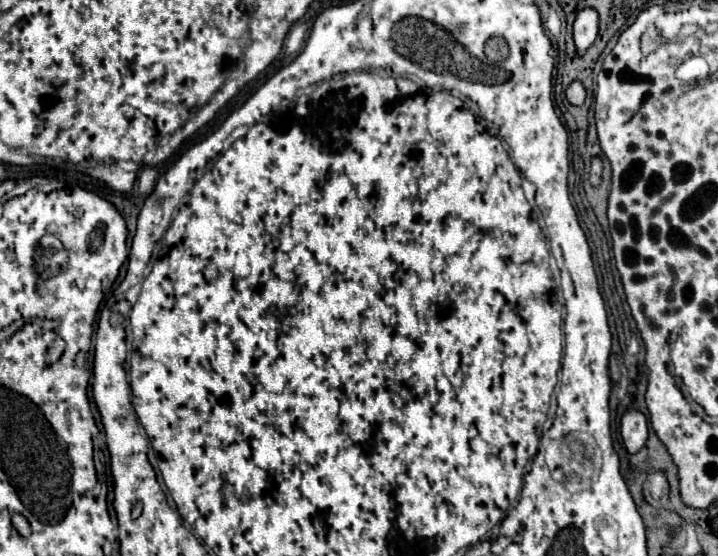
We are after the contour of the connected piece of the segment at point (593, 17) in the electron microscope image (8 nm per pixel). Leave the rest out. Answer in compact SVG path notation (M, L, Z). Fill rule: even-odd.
M584 8L574 22L576 50L584 54L588 46L596 40L596 36L598 36L598 12L594 8Z

